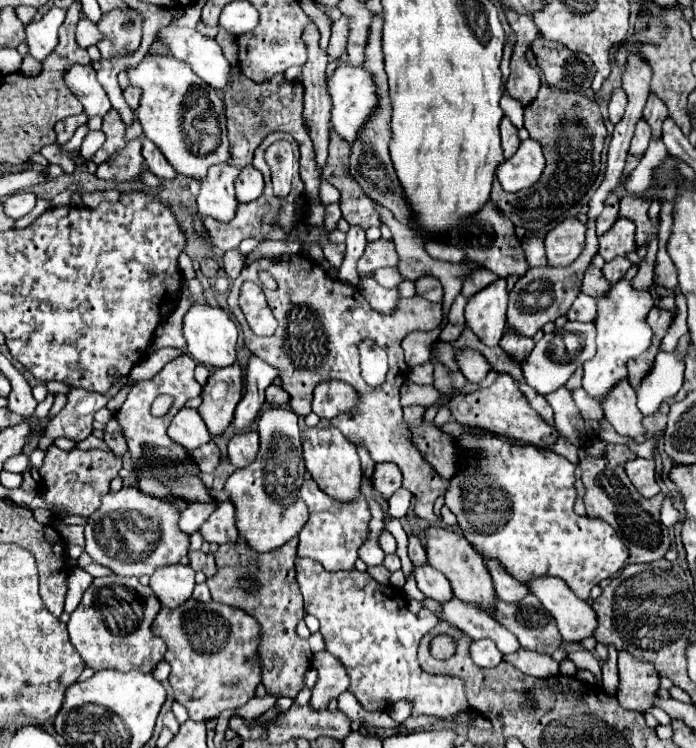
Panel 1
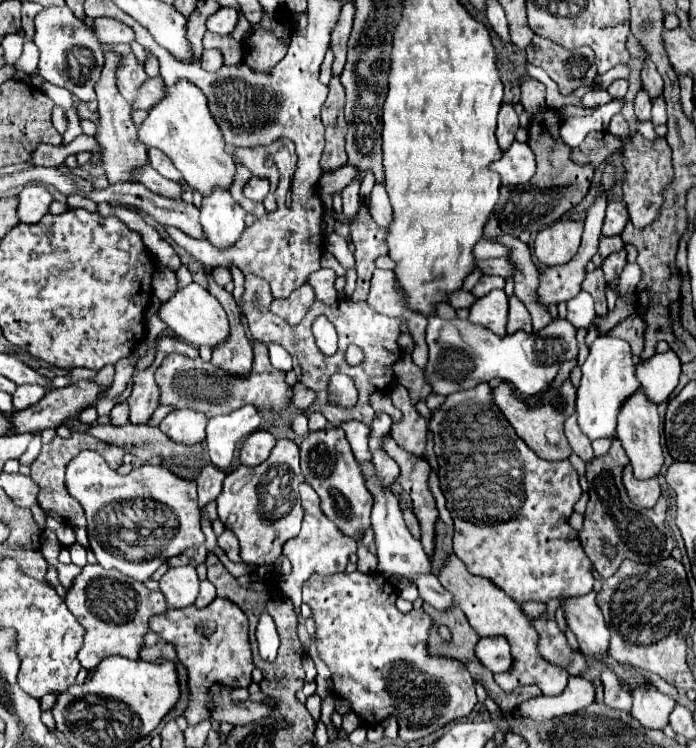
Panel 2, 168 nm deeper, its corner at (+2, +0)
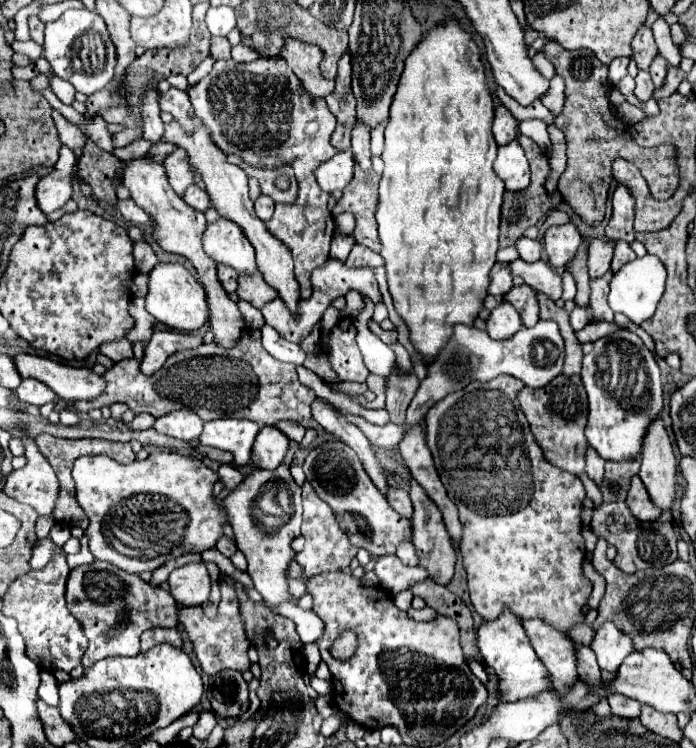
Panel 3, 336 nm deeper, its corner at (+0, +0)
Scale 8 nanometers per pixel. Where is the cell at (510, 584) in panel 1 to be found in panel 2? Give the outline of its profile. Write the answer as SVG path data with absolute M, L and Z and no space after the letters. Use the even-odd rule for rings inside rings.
M520 602L520 606L522 606L522 612L528 618L536 618L536 616L540 616L546 610L546 606L544 604L538 604L538 602Z

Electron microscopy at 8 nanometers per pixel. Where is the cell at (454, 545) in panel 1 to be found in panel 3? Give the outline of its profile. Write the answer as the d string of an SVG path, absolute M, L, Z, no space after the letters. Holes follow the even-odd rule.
M524 620L522 622L536 654L552 674L554 688L566 694L576 682L576 644L554 626L544 620Z

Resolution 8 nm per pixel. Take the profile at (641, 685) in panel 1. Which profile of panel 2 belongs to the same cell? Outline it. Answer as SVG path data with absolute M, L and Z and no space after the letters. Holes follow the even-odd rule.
M640 684L632 692L634 706L630 714L646 728L664 728L676 702L654 684Z

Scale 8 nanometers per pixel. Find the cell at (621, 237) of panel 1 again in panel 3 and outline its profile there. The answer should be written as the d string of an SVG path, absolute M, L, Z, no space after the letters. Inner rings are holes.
M594 238L588 248L588 274L590 278L600 278L610 270L610 260L612 260L612 250L614 250L614 240L600 240Z

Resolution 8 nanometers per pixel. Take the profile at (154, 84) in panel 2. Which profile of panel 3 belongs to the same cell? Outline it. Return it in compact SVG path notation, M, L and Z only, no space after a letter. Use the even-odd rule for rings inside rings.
M170 88L166 94L160 96L160 110L170 112L176 122L180 122L180 126L188 132L194 132L196 128L196 118L190 114L190 98L188 92L178 90L178 88Z

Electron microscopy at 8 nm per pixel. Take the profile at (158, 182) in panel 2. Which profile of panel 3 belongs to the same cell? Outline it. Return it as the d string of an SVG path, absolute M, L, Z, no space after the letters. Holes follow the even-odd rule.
M192 184L192 186L188 188L188 192L184 194L184 200L186 200L188 204L192 204L194 208L202 210L202 212L206 212L208 208L212 208L212 202L210 202L210 196L206 194L206 190L198 188L196 184Z

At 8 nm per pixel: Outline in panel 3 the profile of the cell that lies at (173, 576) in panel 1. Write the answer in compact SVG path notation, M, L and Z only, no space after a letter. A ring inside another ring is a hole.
M204 562L176 568L170 578L170 594L180 606L202 606L210 596L210 576Z

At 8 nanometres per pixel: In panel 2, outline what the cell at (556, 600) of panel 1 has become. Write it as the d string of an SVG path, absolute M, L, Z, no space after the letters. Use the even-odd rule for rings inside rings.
M591 591L586 596L560 598L560 608L564 612L564 620L568 628L578 638L580 652L586 656L606 654L610 632L604 624L602 612L596 606L596 592Z

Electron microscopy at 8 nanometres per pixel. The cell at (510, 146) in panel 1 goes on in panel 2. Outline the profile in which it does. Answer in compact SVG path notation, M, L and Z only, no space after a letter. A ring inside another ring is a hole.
M502 104L500 114L498 114L498 130L496 130L496 138L500 148L506 152L510 148L510 144L514 142L514 134L520 128L518 124L518 116L512 108L512 104Z

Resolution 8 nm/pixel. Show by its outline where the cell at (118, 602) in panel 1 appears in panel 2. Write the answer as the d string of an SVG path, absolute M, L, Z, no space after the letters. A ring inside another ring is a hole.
M100 564L84 566L82 574L76 576L72 588L66 592L66 606L86 630L84 644L78 652L78 660L86 670L96 668L102 658L114 654L140 660L144 636L150 630L150 616L168 610L162 592L150 592L142 582L128 578L118 570L106 570Z

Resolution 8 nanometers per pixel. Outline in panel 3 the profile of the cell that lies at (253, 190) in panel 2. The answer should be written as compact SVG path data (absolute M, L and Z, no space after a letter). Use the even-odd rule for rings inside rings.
M260 196L256 202L254 202L254 208L256 208L256 214L260 216L260 220L270 220L272 214L274 214L274 200L270 196Z

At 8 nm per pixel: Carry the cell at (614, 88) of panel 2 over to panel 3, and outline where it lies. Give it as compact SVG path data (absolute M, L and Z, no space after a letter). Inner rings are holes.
M616 58L616 60L612 60L612 64L610 64L610 74L608 74L608 78L610 78L612 84L616 84L620 78L624 78L624 76L628 74L628 72L626 72L628 62L630 62L630 58Z

